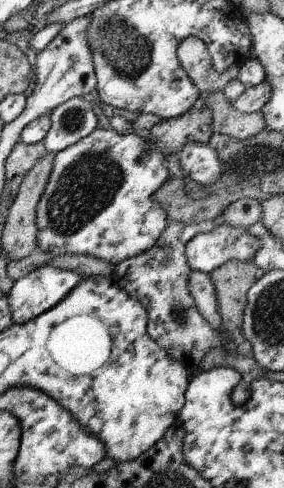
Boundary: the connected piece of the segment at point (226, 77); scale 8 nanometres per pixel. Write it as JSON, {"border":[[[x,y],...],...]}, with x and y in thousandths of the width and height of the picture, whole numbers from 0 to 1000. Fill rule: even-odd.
{"border":[[[680,74],[637,88],[630,119],[704,186],[785,184],[842,156],[849,141],[838,133],[810,133],[796,143],[764,143],[722,88]]]}

